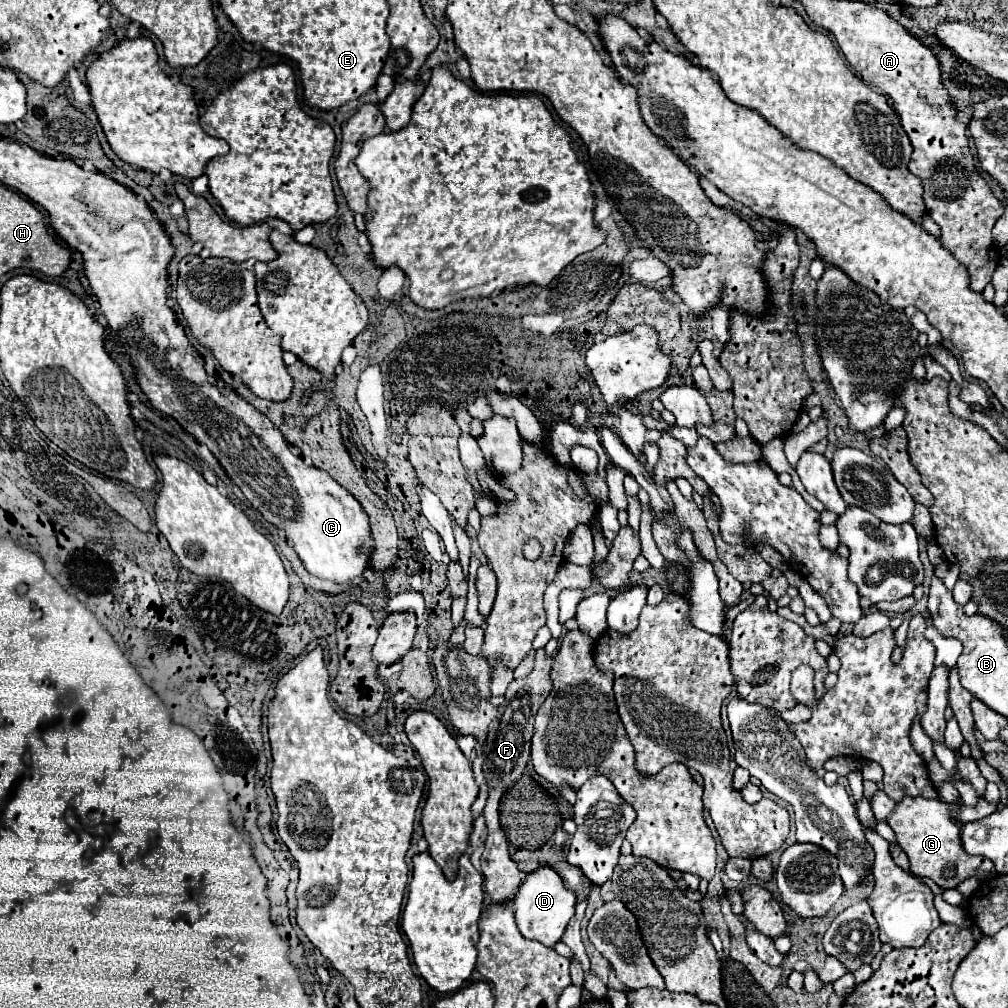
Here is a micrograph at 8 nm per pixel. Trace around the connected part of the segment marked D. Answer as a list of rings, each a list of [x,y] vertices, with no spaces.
[[[540,866],[534,874],[528,874],[524,884],[520,884],[512,904],[516,908],[514,916],[516,916],[518,930],[522,932],[524,938],[538,940],[544,946],[554,946],[556,942],[560,942],[570,918],[574,916],[576,896],[574,896],[574,892],[564,888],[560,876],[552,868]]]

